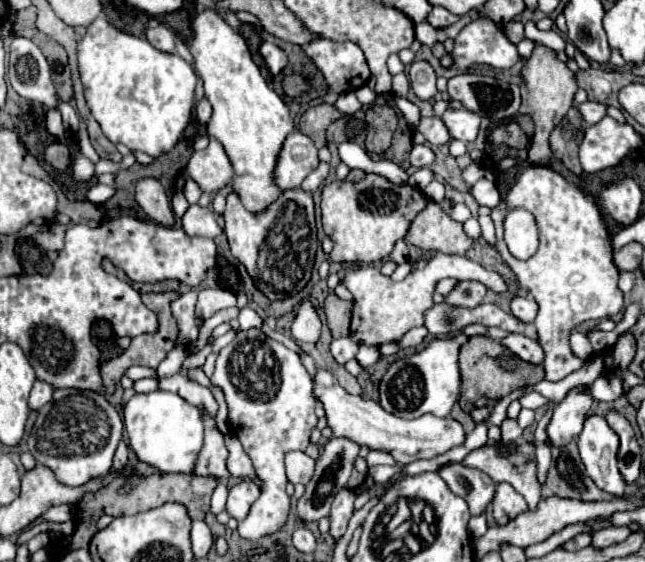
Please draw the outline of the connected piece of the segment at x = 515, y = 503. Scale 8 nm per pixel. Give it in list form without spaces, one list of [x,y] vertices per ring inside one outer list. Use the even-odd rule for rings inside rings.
[[[507,482],[497,484],[497,492],[495,492],[495,498],[491,504],[493,504],[493,516],[495,516],[497,524],[501,524],[501,526],[507,524],[517,514],[527,510],[525,498],[519,492],[515,492],[515,488]]]

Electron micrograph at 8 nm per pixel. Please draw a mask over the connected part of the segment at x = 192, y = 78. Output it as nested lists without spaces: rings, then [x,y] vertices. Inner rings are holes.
[[[103,16],[91,22],[85,38],[77,46],[77,54],[87,106],[111,142],[121,142],[129,150],[141,150],[155,158],[169,152],[179,142],[181,132],[191,120],[191,110],[195,104],[197,76],[189,62],[185,62],[179,54],[167,54],[153,48],[145,38],[115,30]]]

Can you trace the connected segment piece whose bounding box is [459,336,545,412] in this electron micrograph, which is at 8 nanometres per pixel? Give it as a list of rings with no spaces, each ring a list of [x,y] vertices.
[[[471,336],[459,348],[459,368],[461,368],[461,378],[463,378],[463,390],[461,390],[459,404],[461,404],[463,412],[469,412],[469,408],[473,406],[473,402],[479,396],[505,398],[507,394],[519,390],[521,386],[533,386],[545,378],[543,366],[523,362],[519,356],[515,356],[511,350],[507,350],[503,344],[491,340],[489,336]]]

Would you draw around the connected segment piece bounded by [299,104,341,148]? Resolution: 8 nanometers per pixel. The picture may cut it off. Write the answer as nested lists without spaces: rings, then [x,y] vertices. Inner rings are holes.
[[[319,104],[309,108],[299,122],[299,130],[309,136],[317,148],[325,146],[325,130],[331,122],[335,122],[341,116],[341,112],[333,104]]]

